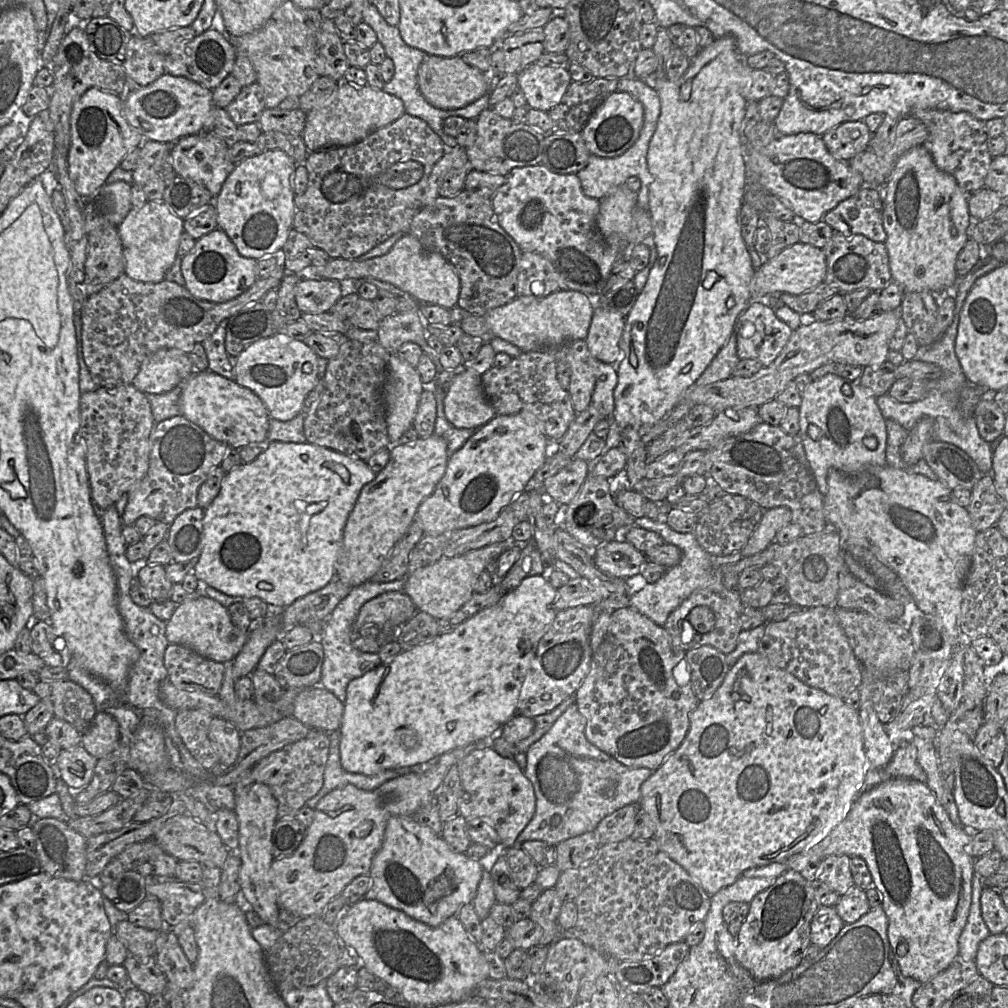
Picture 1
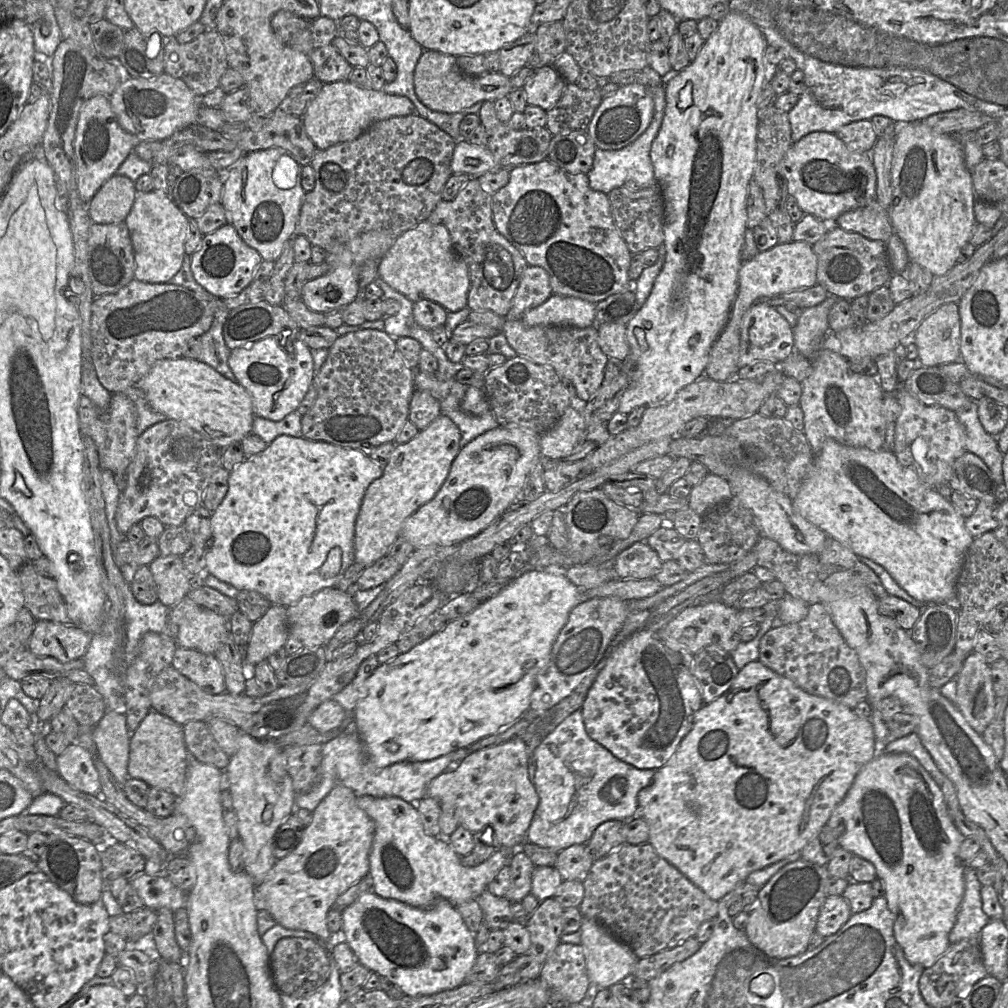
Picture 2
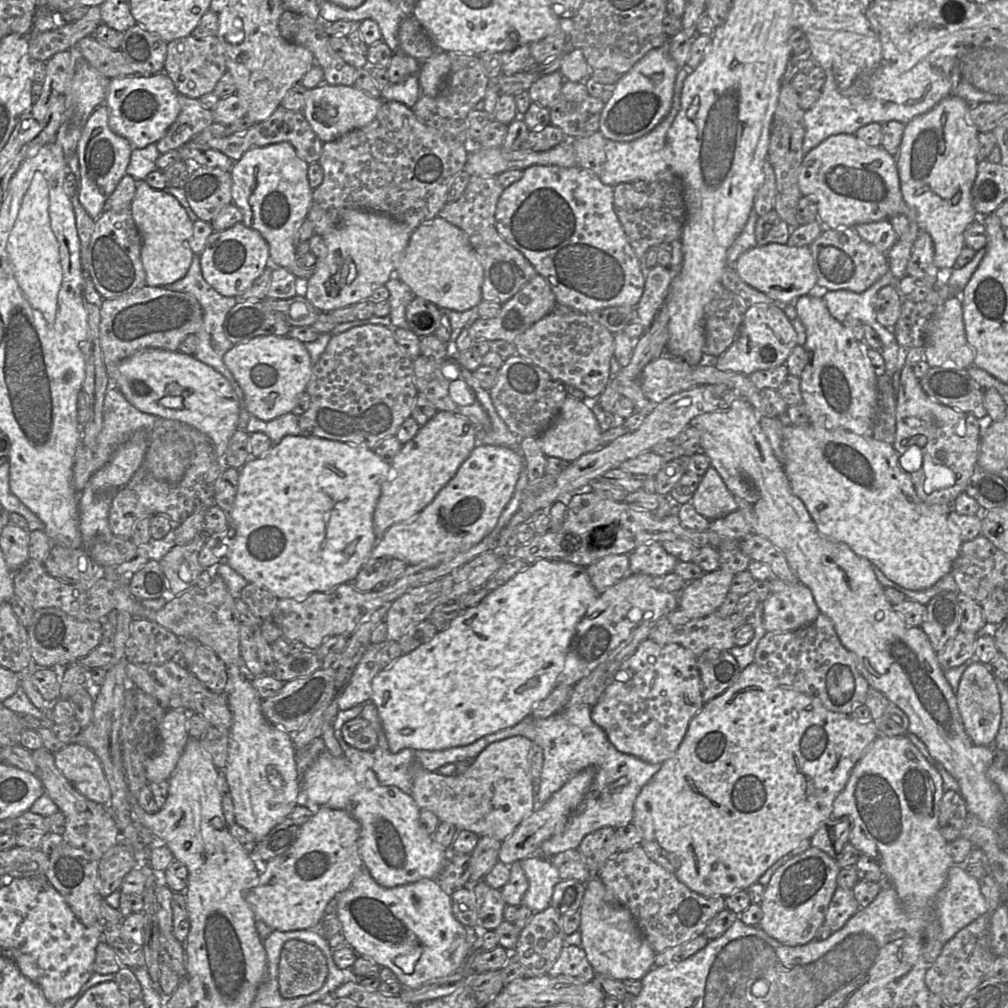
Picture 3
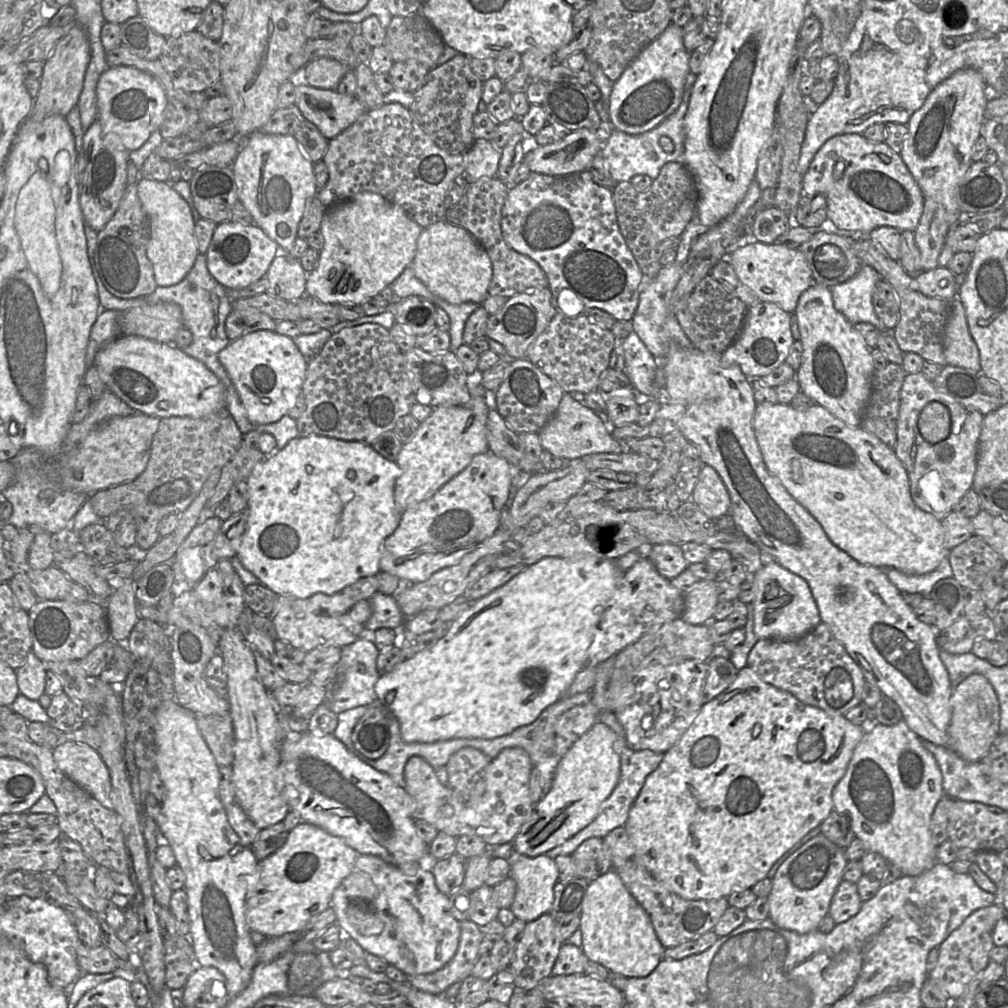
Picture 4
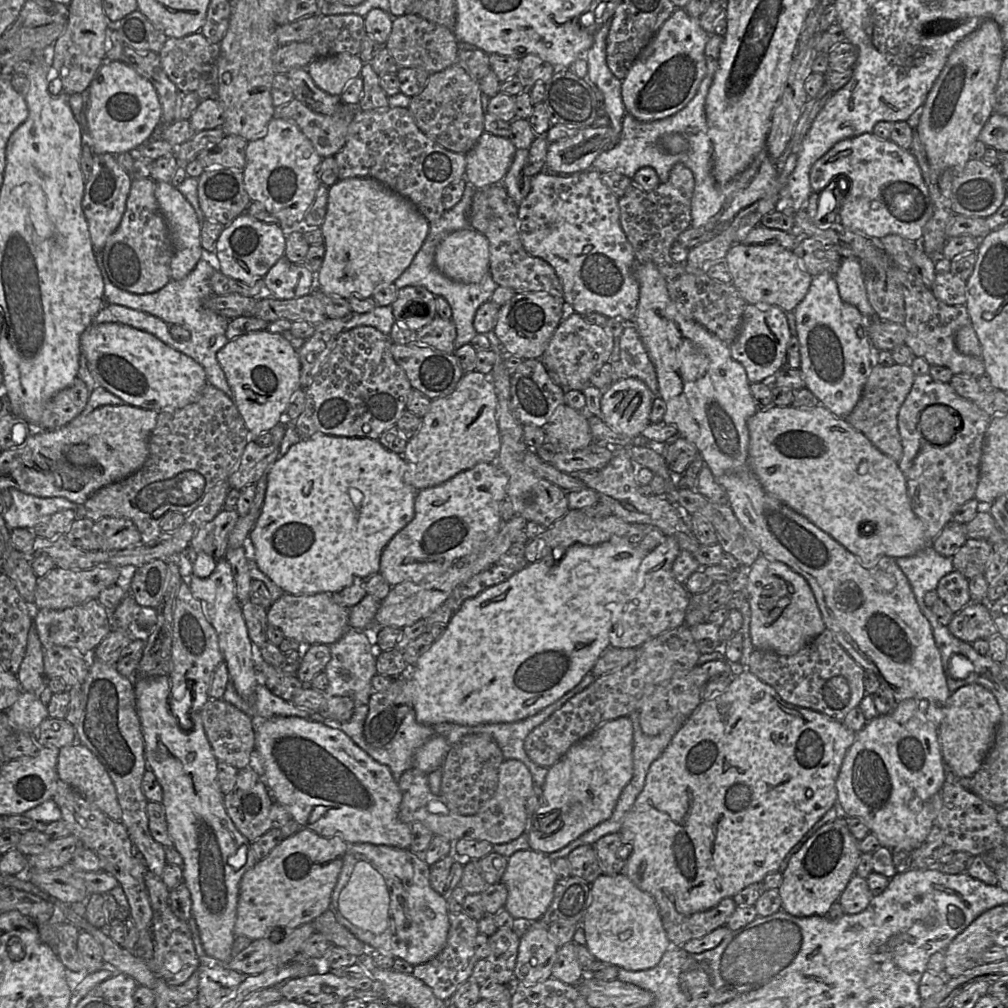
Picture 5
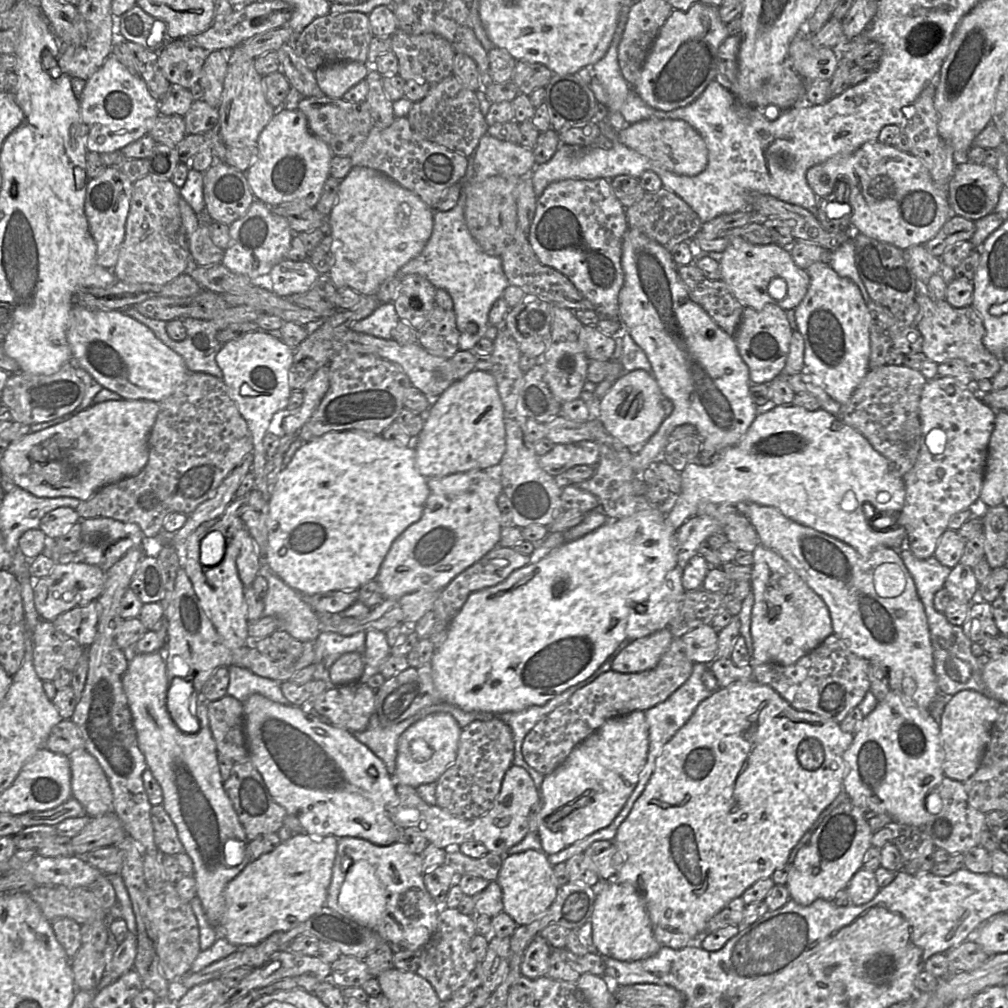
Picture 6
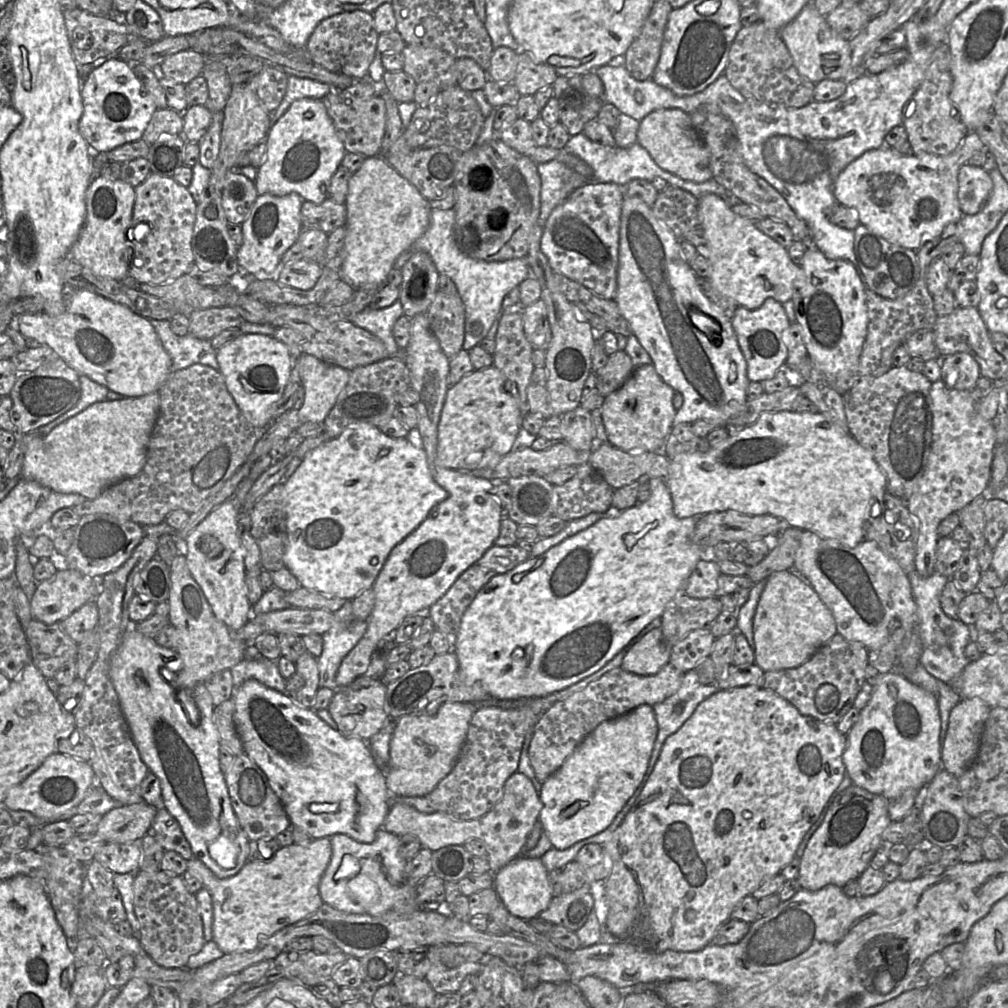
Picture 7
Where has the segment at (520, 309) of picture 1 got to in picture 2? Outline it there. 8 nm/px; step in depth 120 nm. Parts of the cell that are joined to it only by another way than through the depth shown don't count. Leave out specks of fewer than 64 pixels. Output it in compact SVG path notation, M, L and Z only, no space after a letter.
M552 294L541 305L528 310L521 318L528 326L570 326L586 328L595 324L596 304L576 298Z

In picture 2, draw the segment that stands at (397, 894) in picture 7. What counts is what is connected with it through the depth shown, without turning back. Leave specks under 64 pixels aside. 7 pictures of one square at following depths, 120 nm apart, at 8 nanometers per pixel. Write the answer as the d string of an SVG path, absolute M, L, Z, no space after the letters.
M370 890L342 911L342 930L346 943L360 964L386 977L404 995L411 997L430 996L459 987L479 954L474 934L467 928L457 907L445 899L438 899L430 907L414 907L398 900L382 898Z

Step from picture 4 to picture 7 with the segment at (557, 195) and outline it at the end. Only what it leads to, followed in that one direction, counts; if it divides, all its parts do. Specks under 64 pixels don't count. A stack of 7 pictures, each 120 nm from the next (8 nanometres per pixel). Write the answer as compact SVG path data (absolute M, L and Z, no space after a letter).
M587 182L573 190L549 215L541 236L541 250L551 268L596 295L615 300L624 188L615 183Z

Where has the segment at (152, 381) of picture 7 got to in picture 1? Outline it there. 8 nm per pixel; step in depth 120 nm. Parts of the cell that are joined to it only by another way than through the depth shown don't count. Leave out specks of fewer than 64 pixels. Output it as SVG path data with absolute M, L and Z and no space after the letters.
M210 370L195 372L181 384L180 413L214 439L240 449L267 440L270 415L262 400L250 389Z

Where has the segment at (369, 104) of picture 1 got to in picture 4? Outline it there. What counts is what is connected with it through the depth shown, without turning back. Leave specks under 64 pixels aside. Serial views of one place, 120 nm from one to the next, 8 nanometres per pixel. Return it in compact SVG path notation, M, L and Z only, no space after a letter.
M301 76L298 79L295 104L328 140L352 125L367 110L355 95L318 89L305 83Z

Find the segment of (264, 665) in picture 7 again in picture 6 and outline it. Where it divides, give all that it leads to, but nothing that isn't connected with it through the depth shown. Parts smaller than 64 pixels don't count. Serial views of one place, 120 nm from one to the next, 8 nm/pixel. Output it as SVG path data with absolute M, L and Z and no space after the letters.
M229 667L230 681L227 695L245 703L253 694L260 694L274 702L291 705L283 695L279 682L258 676L247 668Z

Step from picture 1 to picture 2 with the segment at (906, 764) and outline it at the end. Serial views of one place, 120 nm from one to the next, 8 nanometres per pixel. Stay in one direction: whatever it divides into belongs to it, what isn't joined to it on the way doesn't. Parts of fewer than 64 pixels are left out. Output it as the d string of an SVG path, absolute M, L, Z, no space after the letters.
M910 733L897 739L888 738L883 753L906 753L914 757L939 786L942 785L945 779L945 776L937 768L932 757L923 747L916 733Z

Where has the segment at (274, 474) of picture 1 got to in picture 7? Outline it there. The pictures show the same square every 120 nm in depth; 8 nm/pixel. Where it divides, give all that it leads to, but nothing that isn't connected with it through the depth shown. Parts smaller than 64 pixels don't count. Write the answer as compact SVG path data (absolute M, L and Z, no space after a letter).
M360 422L347 426L341 434L309 451L301 460L295 472L284 483L286 491L287 544L283 556L287 568L300 585L316 590L323 595L334 595L352 601L363 591L371 589L392 549L416 529L428 516L430 510L448 497L448 492L438 485L431 475L426 452L414 446L407 437L393 438L384 434L377 426Z

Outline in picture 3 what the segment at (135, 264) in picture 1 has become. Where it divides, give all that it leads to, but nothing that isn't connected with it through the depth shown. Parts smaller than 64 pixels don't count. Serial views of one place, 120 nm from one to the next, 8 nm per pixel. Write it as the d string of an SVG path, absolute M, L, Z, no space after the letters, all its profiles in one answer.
M145 180L136 181L131 212L142 237L141 260L148 286L167 286L183 278L191 265L193 223L180 202L164 190L152 188Z

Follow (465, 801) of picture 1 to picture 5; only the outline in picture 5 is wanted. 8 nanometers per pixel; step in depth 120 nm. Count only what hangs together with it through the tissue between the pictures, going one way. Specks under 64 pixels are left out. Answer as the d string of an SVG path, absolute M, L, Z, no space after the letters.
M509 759L502 762L494 795L474 815L461 815L451 810L441 795L431 792L428 774L414 767L402 774L398 786L402 792L399 821L410 825L414 821L419 821L434 835L444 837L453 843L468 838L499 845L511 842L527 832L529 820L527 802L532 794L534 781L529 769L519 760Z

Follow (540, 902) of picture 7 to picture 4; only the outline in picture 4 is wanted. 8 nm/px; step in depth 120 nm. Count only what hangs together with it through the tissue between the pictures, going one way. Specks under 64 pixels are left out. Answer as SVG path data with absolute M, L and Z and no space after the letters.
M546 854L536 857L515 855L510 876L516 882L516 893L510 909L515 917L530 922L549 913L554 901L558 868Z

